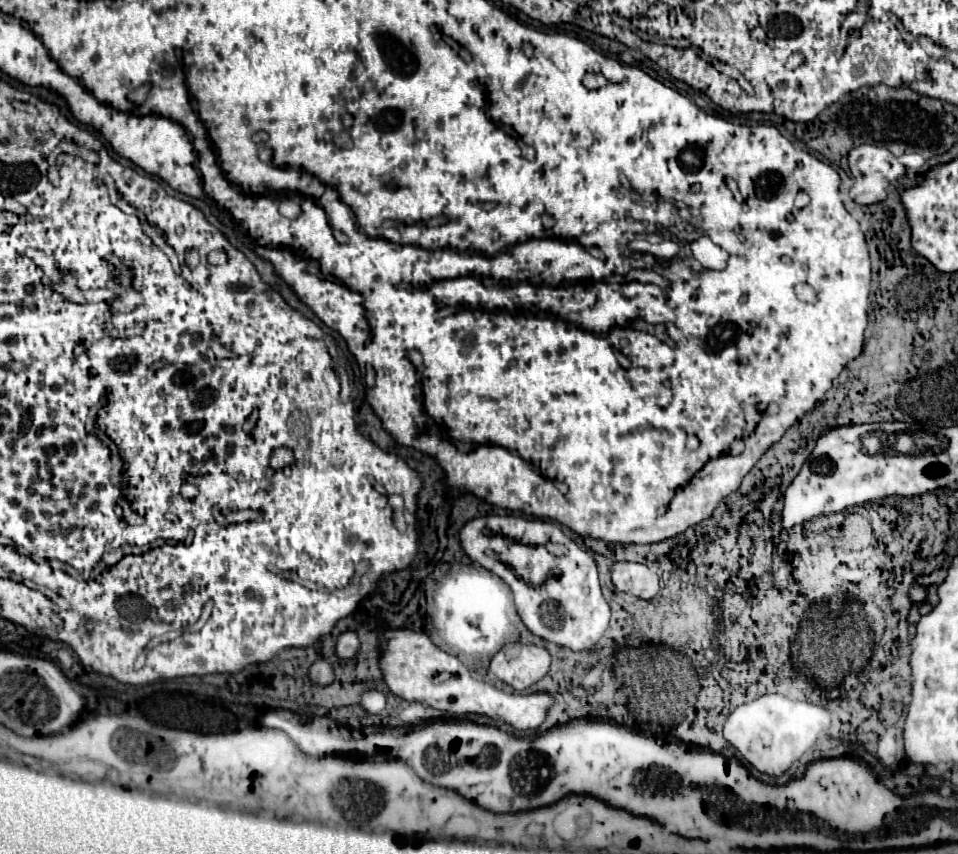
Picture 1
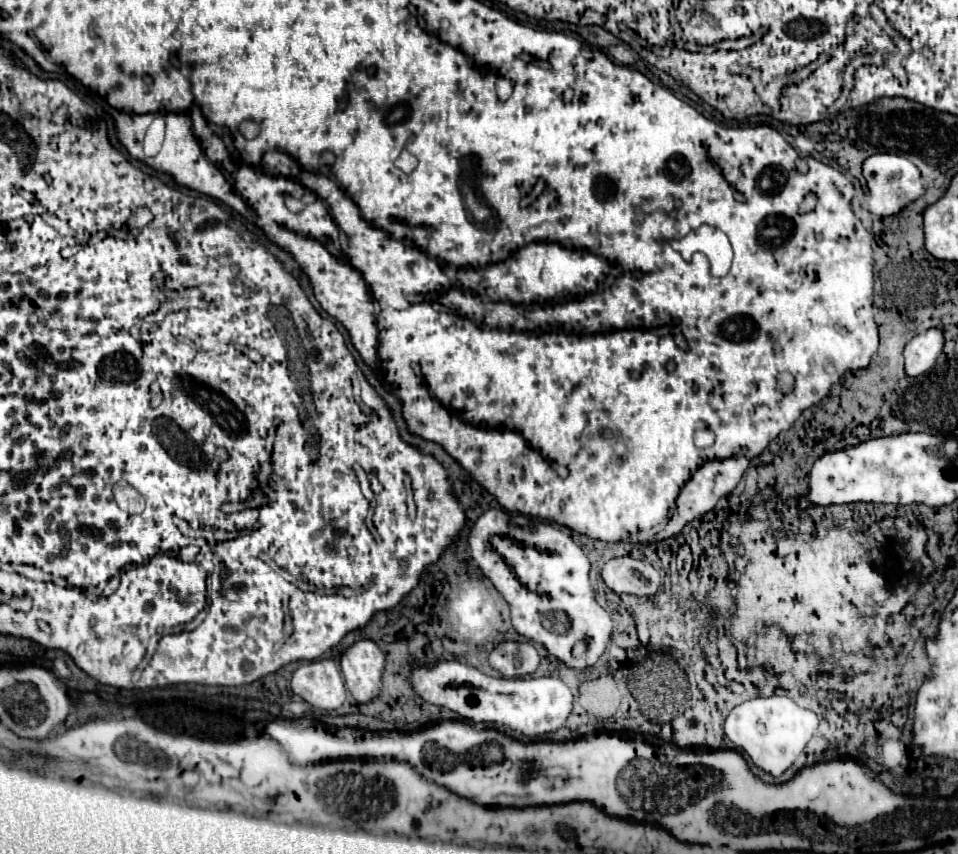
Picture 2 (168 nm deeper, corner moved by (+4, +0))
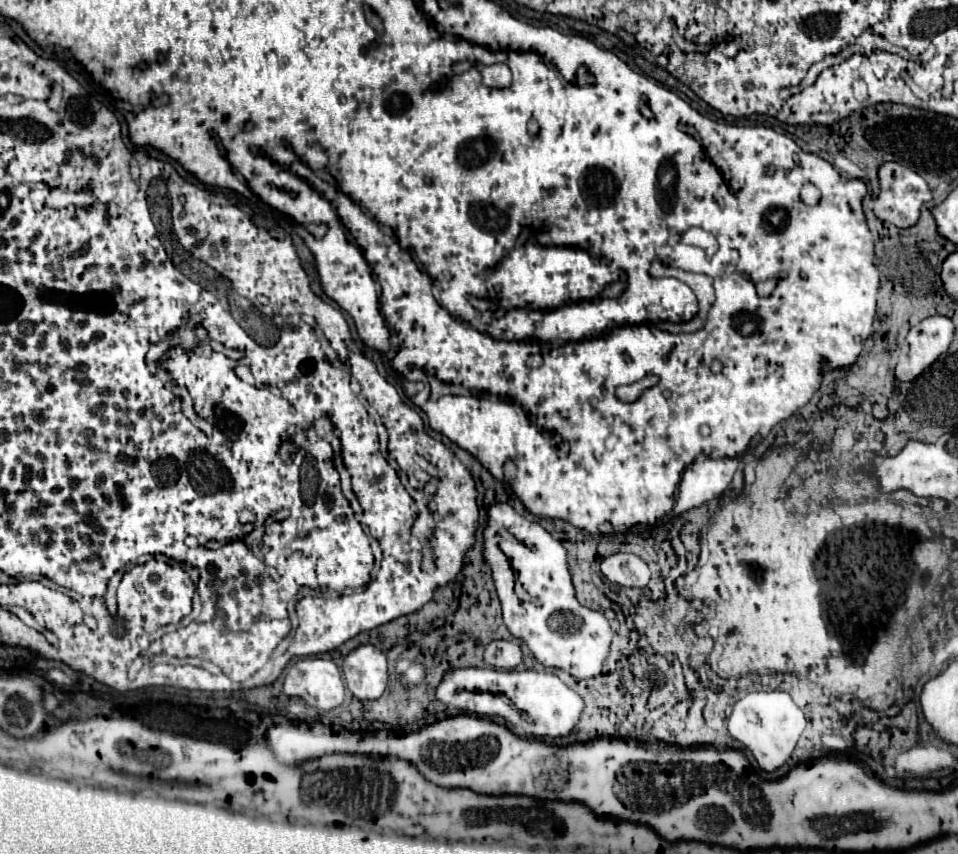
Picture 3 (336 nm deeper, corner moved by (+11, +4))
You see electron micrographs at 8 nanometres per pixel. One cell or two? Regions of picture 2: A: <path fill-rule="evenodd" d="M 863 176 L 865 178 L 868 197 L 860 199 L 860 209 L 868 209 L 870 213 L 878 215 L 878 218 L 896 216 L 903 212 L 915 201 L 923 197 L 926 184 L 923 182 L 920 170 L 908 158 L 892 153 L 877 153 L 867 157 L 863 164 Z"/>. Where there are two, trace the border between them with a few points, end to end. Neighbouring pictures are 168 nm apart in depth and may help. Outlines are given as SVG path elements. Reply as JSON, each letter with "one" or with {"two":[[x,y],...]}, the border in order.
{"A":"one"}

